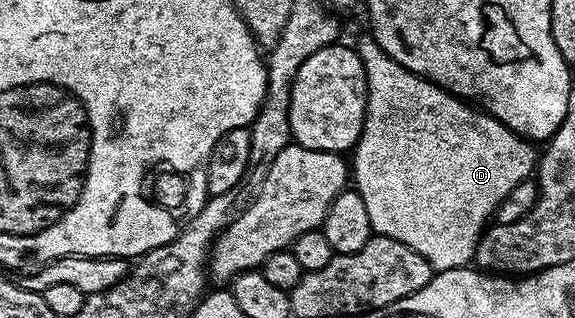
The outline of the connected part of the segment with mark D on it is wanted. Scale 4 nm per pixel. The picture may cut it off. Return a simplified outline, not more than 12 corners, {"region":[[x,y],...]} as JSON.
{"region":[[364,35],[353,188],[432,270],[475,260],[527,138]]}

